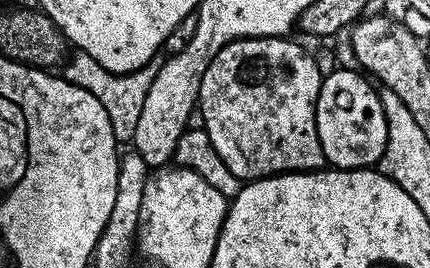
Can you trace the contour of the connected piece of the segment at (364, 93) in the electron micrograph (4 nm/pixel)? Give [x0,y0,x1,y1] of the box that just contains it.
[315,70,387,171]

